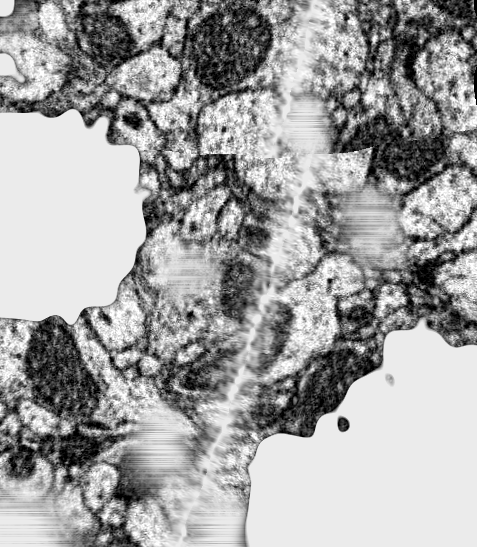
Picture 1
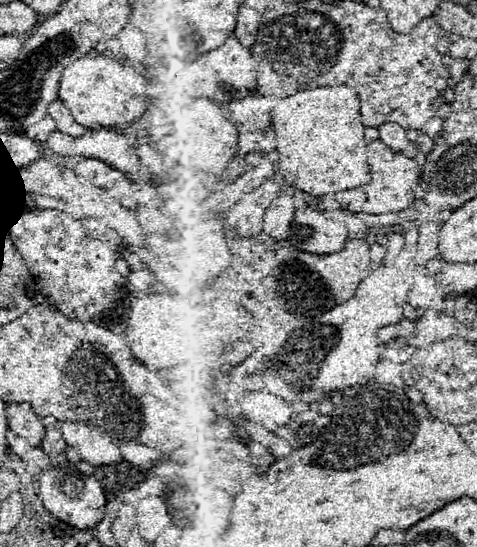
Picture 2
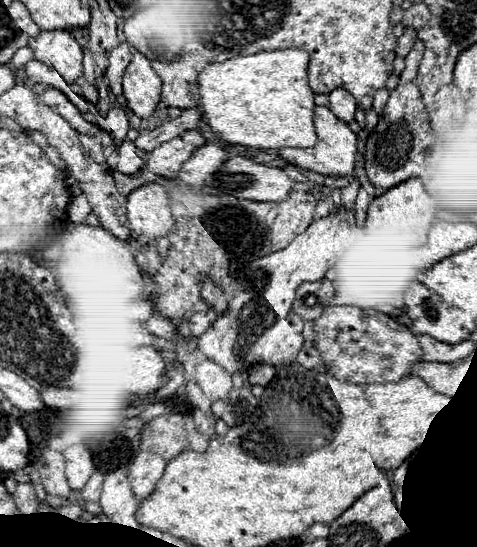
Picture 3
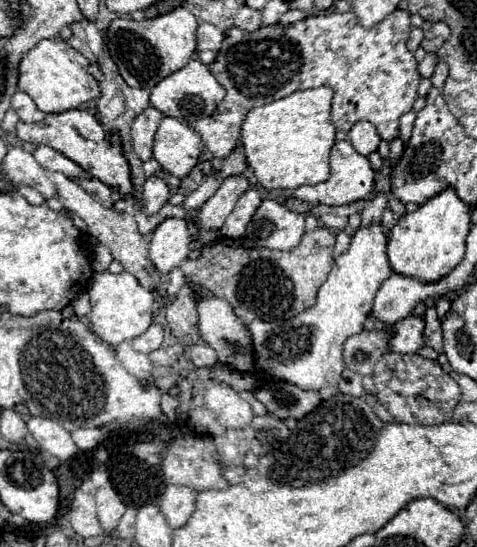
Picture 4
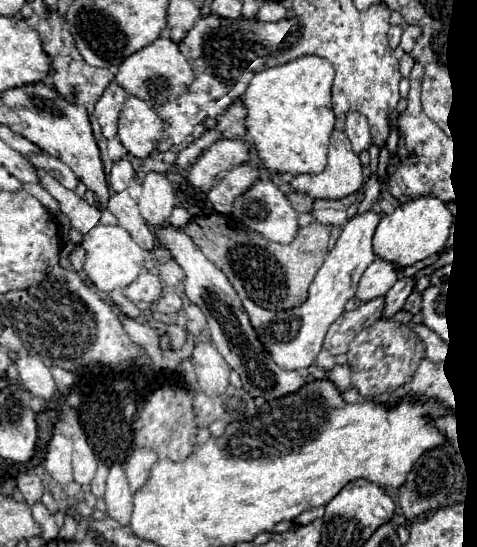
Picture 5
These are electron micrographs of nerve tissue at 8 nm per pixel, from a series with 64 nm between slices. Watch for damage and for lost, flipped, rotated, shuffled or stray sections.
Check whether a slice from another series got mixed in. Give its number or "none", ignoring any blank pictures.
none

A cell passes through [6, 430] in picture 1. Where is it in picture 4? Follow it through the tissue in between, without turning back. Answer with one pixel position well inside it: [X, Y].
[11, 426]

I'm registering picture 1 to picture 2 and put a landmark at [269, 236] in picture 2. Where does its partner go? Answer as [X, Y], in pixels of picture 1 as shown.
[221, 240]

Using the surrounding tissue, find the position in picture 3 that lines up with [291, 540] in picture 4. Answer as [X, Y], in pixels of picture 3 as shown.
[248, 516]

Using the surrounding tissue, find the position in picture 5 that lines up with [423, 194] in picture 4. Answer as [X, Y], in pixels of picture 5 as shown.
[409, 190]

